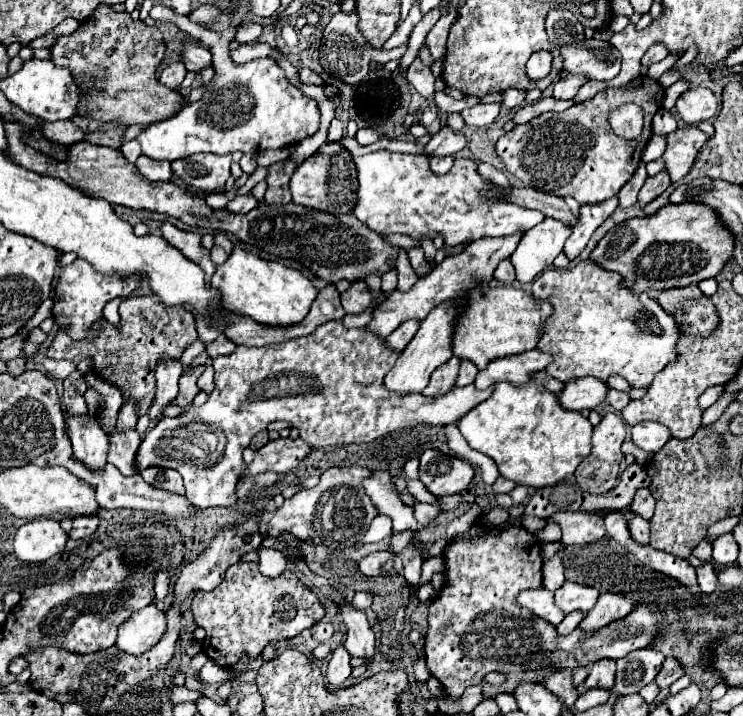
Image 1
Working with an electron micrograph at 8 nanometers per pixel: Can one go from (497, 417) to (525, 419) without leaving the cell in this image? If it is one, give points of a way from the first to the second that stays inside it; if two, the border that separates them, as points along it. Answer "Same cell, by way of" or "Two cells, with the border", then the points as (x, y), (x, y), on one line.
Same cell, by way of (511, 419)

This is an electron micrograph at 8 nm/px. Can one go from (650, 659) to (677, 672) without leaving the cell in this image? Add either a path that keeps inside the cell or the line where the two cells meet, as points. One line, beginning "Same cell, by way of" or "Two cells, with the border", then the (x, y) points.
Two cells, with the border (654, 681), (656, 679), (656, 676), (660, 673), (662, 666), (664, 665), (665, 657)

